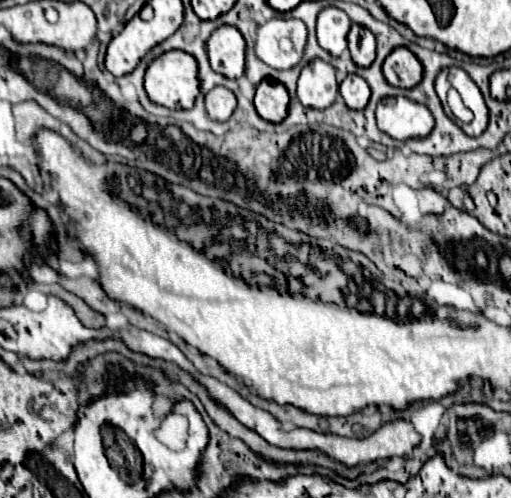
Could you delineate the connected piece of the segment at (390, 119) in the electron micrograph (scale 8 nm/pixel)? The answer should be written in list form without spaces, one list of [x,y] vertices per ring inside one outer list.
[[[384,97],[376,109],[378,129],[398,141],[422,139],[434,129],[434,115],[426,105],[406,97]]]

